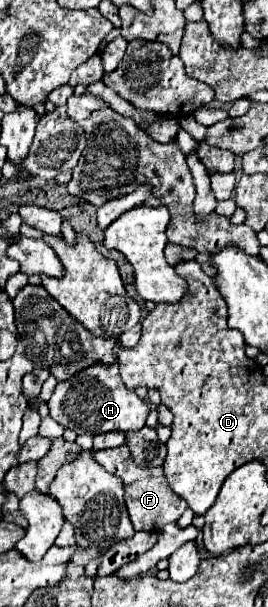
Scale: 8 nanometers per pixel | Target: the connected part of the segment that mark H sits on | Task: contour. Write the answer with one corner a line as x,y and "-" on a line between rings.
113,361
111,365
95,363
67,381
59,381
47,405
51,417
65,429
73,429
77,435
139,431
149,415
149,405
135,391
127,389
125,383
121,381
117,361

